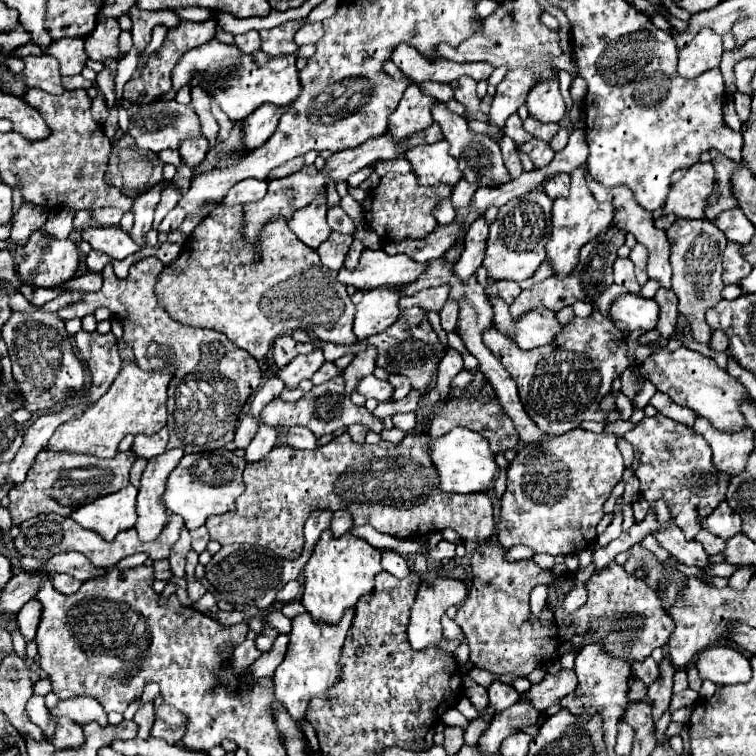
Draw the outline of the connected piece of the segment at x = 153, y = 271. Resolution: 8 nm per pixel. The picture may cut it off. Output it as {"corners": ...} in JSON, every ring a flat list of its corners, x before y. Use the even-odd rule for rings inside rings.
{"corners":[[157,256,137,258,129,268,129,276,125,280,119,280,113,274,113,264,109,262,101,272,101,290,85,292,79,302,61,308,57,314,63,320,83,318,87,314,93,314,97,308,107,306,115,316,119,316,124,324,122,339,133,348,135,360,143,370,163,370,165,364,171,364,175,368,165,404,169,414,167,428,171,430,167,448,181,448,185,454,217,450,233,440,239,414,247,398,261,384,261,370,257,360,247,350,235,346,221,332,191,328,171,320,171,316,159,306,153,292,157,274,163,268,165,266],[151,342,171,350,167,362,163,358,147,358,147,348]]}

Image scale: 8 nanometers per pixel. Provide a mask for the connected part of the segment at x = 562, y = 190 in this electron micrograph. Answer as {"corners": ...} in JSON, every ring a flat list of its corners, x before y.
{"corners":[[557,174,555,178,545,182,545,194,551,200,567,198,569,196,569,174]]}

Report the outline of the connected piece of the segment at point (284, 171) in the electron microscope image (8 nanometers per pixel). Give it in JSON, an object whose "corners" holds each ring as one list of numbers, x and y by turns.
{"corners":[[295,158,295,160,287,161,283,165,271,170,267,176,267,180,271,181,273,178,285,178,286,176,293,174,293,172,301,170,303,166,305,166,303,158]]}

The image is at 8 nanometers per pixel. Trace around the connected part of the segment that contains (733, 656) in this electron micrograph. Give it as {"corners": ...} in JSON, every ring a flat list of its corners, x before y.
{"corners":[[709,646,699,652,695,666,701,680,711,680,717,686,743,684,751,680,749,660,739,650,729,646]]}

